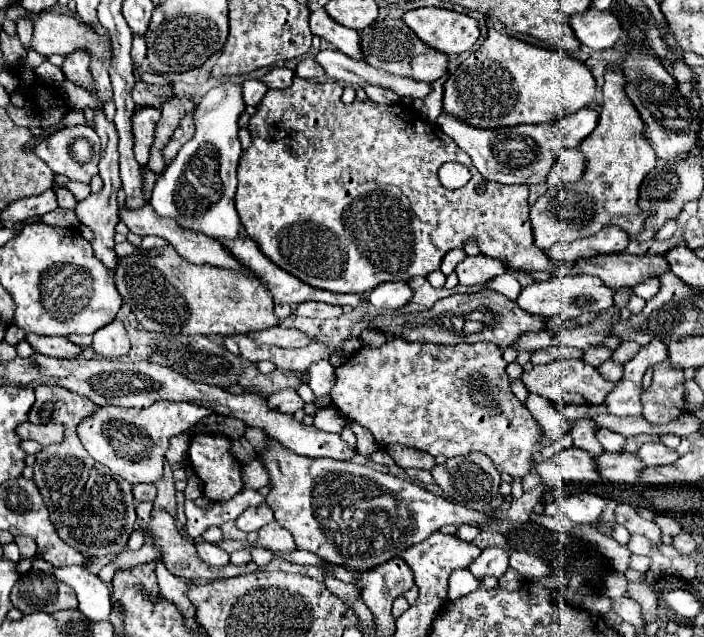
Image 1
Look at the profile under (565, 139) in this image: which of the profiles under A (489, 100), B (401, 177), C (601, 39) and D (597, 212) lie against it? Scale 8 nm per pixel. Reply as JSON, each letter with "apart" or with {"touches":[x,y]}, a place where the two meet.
{"A":{"touches":[514,125]},"B":{"touches":[473,163]},"C":"apart","D":{"touches":[591,131]}}

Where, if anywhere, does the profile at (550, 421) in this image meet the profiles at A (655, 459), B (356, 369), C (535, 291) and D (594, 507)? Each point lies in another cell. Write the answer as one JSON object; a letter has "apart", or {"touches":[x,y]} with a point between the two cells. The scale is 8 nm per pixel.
{"A":"apart","B":{"touches":[535,420]},"C":"apart","D":"apart"}

